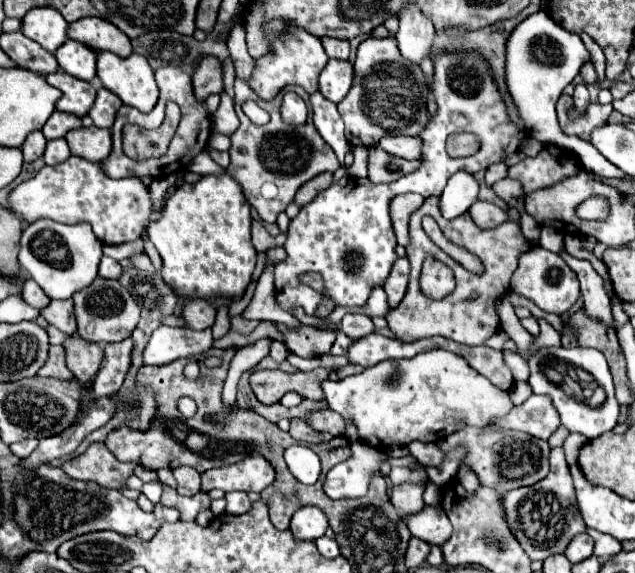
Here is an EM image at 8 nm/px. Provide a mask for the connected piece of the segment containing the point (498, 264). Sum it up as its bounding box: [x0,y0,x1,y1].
[386,197,530,345]

